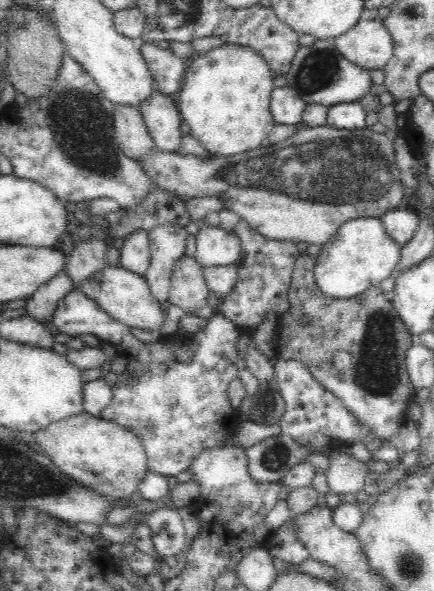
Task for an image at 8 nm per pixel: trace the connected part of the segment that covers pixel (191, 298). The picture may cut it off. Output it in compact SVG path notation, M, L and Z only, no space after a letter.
M184 255L174 263L170 282L170 303L181 308L185 314L192 314L208 305L210 290L204 271L192 257Z

